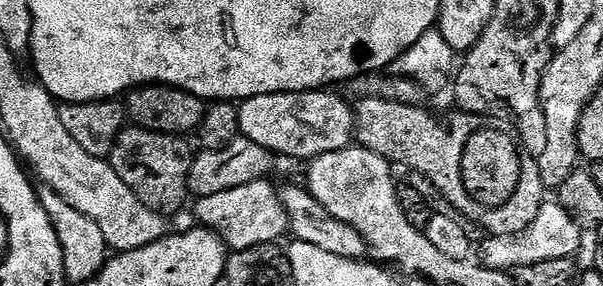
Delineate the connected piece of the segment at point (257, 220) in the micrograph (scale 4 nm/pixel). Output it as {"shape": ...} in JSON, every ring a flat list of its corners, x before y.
{"shape":[[269,179,236,186,236,190,220,190,220,194,203,196,197,201,194,216,199,225,209,228,226,243,227,249,239,252,252,246,272,244,287,235,290,219,282,205,279,189,270,185]]}

